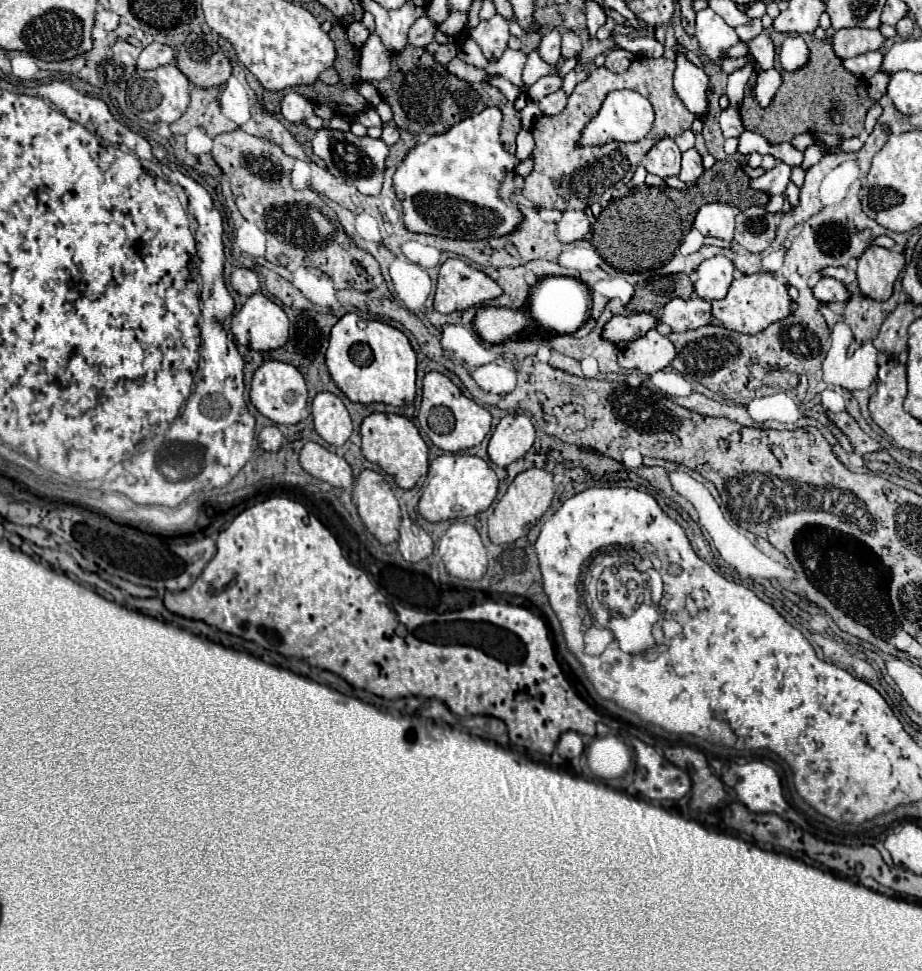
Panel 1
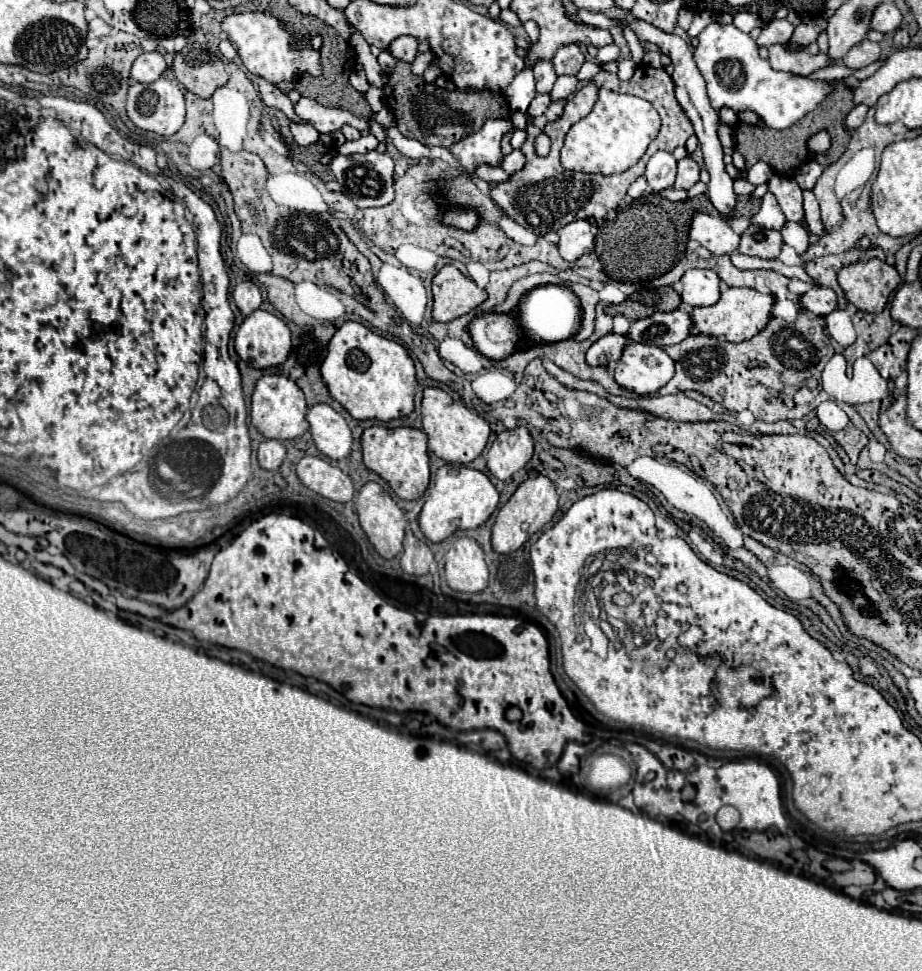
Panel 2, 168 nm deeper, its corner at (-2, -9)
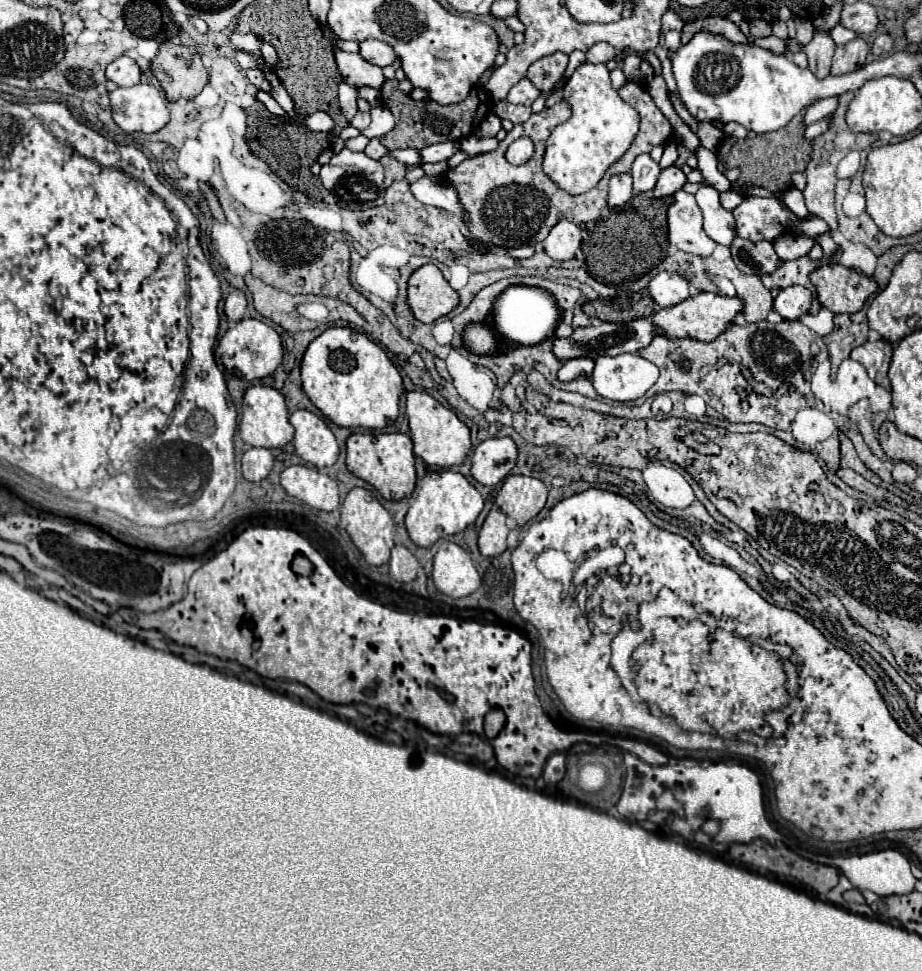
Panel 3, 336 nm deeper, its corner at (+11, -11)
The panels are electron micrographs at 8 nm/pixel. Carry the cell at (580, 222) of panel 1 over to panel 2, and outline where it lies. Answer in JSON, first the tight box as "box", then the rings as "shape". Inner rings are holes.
{"box":[558,219,594,261],"shape":[[[586,219],[564,225],[558,231],[558,235],[560,235],[558,249],[566,261],[576,261],[580,255],[590,253],[594,249],[594,233]]]}

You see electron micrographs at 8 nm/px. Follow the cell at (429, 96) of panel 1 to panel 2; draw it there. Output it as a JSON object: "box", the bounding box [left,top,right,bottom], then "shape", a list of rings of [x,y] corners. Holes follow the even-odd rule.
{"box":[386,61,510,149],"shape":[[[406,61],[396,63],[394,71],[388,75],[388,85],[386,85],[386,97],[392,113],[396,115],[398,131],[408,139],[420,141],[422,145],[438,145],[448,149],[464,135],[478,131],[486,119],[508,119],[510,115],[506,99],[500,93],[492,91],[466,93],[466,91],[440,89],[436,83],[426,83],[422,77],[414,75],[410,71],[410,63]]]}

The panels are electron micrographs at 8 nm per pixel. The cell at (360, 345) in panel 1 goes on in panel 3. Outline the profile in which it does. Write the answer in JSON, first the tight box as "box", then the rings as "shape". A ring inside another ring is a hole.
{"box":[301,327,403,429],"shape":[[[349,327],[325,329],[317,339],[313,339],[301,361],[301,381],[303,391],[311,403],[335,425],[339,427],[363,427],[363,429],[383,429],[387,423],[395,421],[399,415],[399,395],[403,391],[401,375],[389,361],[387,353],[367,339],[363,333],[355,333]]]}

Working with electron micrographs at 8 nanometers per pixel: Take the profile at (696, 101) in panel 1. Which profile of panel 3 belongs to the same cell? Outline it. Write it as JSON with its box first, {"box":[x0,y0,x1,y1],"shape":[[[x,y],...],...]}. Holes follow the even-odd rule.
{"box":[695,187,735,247],"shape":[[[699,187],[695,199],[703,211],[705,233],[719,245],[731,247],[735,239],[735,219],[733,213],[723,209],[719,203],[719,191],[715,187]]]}

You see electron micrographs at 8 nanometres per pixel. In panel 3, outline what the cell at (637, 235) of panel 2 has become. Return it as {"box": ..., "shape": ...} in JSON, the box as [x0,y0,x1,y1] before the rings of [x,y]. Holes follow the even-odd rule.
{"box":[583,197,671,285],"shape":[[[671,197],[667,199],[651,199],[649,203],[637,203],[637,207],[627,205],[619,209],[609,209],[605,217],[601,217],[589,237],[583,241],[583,253],[587,259],[587,271],[593,279],[607,285],[621,285],[623,281],[635,281],[655,269],[665,257],[667,241],[667,207],[671,205]]]}

